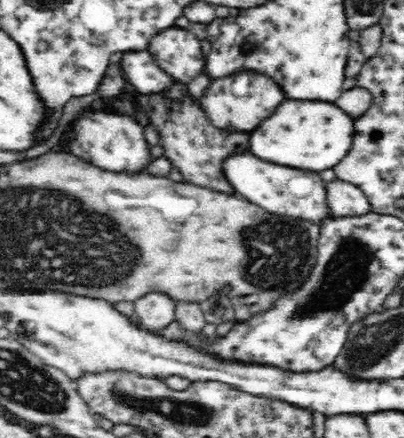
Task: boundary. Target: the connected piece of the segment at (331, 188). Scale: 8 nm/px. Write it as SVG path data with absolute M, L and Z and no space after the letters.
M337 177L324 182L326 206L331 214L355 215L369 208L367 196L355 184Z

